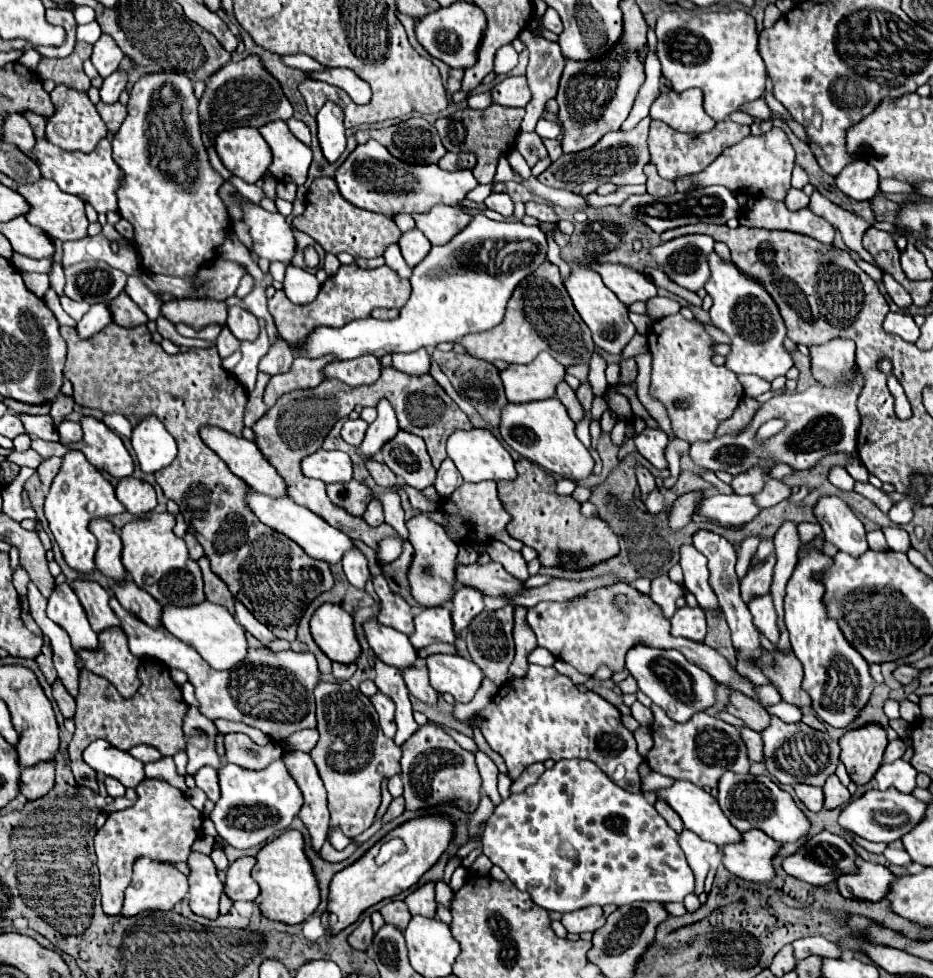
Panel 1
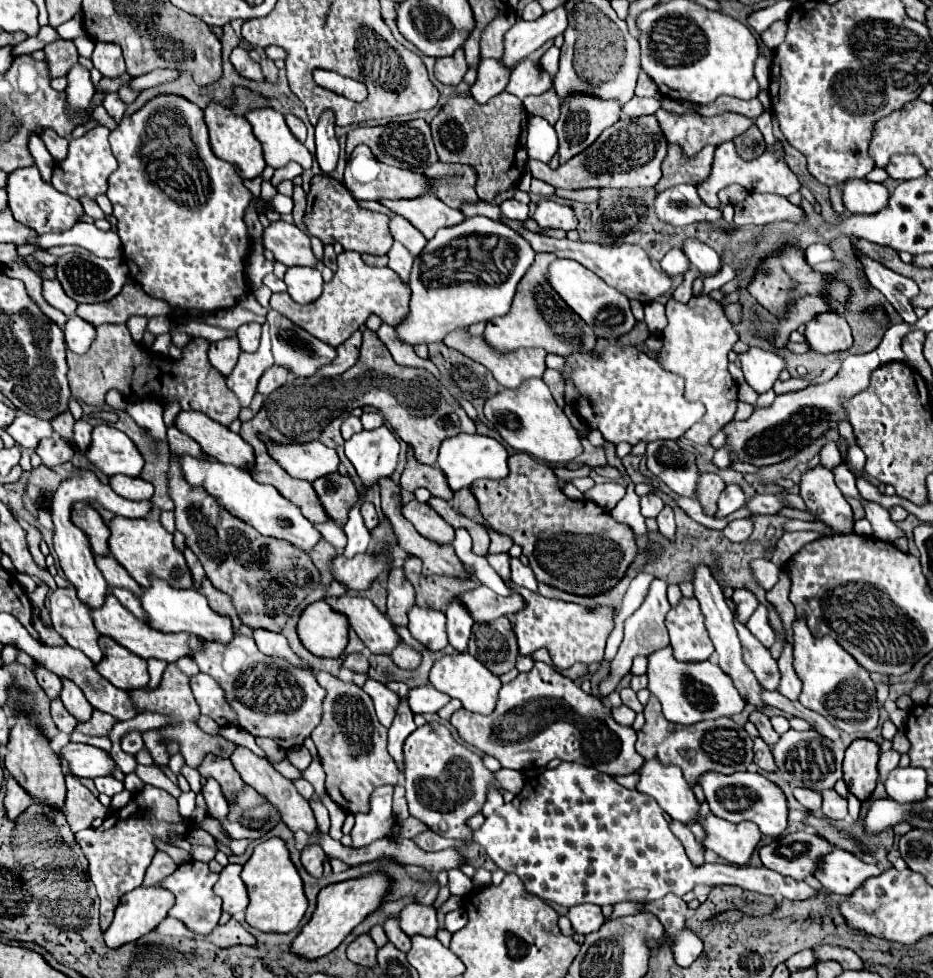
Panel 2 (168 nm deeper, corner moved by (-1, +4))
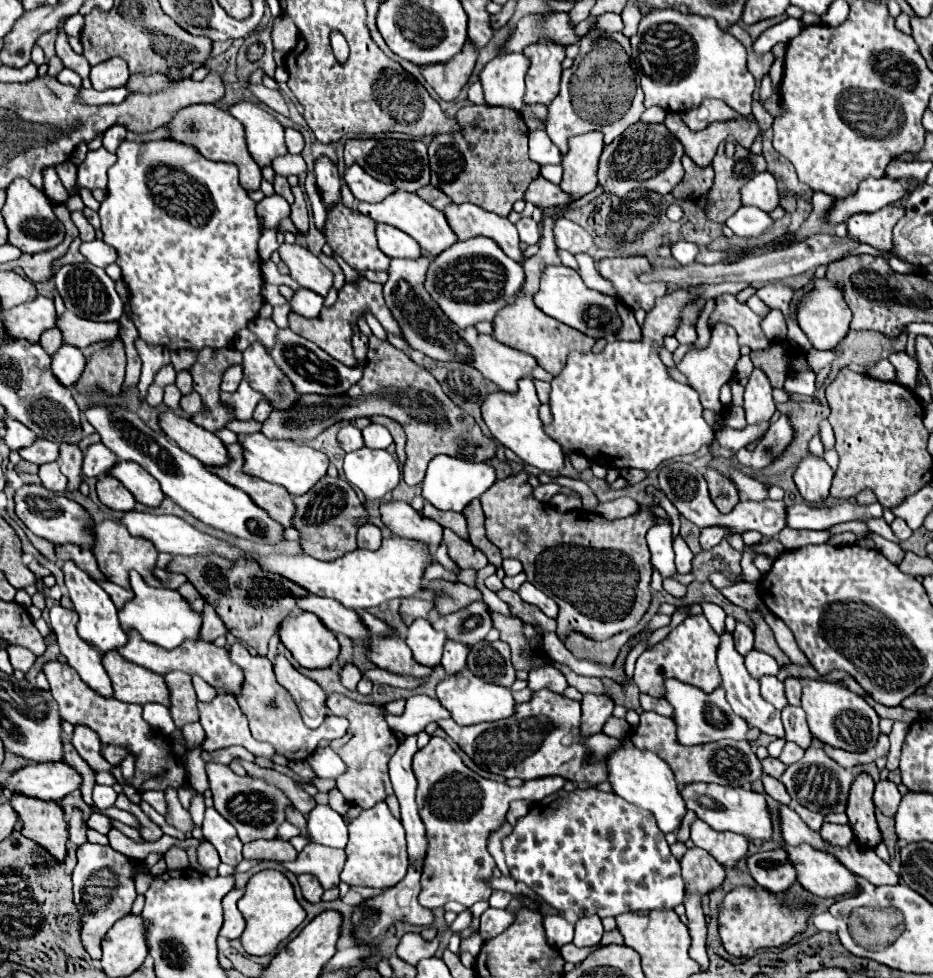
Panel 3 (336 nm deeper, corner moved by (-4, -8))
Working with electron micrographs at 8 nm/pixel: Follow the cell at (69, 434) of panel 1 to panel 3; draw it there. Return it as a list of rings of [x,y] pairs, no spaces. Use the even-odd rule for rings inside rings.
[[[98,442],[98,444],[92,444],[84,450],[82,472],[84,472],[84,476],[102,476],[116,462],[118,462],[118,458],[112,456],[112,452],[108,452],[108,448],[104,448],[104,444]]]

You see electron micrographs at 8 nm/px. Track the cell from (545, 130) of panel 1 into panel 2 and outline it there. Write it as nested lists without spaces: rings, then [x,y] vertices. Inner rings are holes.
[[[531,118],[527,130],[527,154],[529,158],[549,162],[557,152],[555,128],[545,118]]]

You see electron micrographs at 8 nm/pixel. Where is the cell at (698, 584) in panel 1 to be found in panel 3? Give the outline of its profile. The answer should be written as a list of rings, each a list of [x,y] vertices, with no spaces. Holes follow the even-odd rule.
[[[726,630],[720,634],[718,668],[720,668],[720,674],[722,674],[722,688],[726,690],[726,700],[732,706],[732,712],[744,716],[748,720],[748,724],[758,728],[760,732],[776,736],[776,738],[784,738],[784,728],[782,728],[782,722],[780,722],[780,712],[776,712],[776,708],[772,708],[772,704],[768,704],[760,696],[758,680],[754,680],[752,674],[748,672],[748,668],[744,666],[744,656],[740,656],[740,652],[734,646],[734,634],[730,634]]]

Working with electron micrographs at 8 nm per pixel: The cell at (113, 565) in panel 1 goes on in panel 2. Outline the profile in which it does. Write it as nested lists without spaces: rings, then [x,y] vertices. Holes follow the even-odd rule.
[[[77,502],[77,504],[73,504],[71,516],[73,516],[73,524],[77,524],[89,538],[93,554],[101,554],[101,556],[109,554],[109,546],[107,546],[109,528],[103,522],[103,518],[99,516],[99,512],[95,508],[91,508],[89,504]]]

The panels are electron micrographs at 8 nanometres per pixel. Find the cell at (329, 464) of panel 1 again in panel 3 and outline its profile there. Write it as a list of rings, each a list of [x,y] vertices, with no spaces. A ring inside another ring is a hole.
[[[248,434],[238,438],[238,442],[244,446],[244,470],[248,474],[272,484],[280,484],[294,496],[306,494],[320,478],[326,476],[330,464],[324,452],[318,452],[306,444],[296,444],[292,440],[270,440],[264,434]]]

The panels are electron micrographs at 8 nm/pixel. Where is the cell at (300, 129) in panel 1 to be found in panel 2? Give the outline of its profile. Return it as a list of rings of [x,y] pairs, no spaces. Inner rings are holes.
[[[287,114],[285,120],[287,120],[287,126],[289,126],[291,134],[293,134],[299,142],[305,142],[305,136],[307,136],[307,128],[305,128],[305,124],[303,124],[297,116],[293,116],[293,114]]]

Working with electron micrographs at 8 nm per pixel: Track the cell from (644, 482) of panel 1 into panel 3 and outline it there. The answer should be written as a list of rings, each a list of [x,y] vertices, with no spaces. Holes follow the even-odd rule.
[[[654,524],[648,530],[648,548],[652,552],[652,564],[660,570],[662,578],[668,578],[676,572],[674,568],[674,550],[672,550],[672,528],[668,524]]]

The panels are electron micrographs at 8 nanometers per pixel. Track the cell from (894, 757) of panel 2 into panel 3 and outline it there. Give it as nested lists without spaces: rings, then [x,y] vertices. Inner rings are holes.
[[[880,780],[874,790],[874,804],[882,810],[886,816],[894,816],[896,808],[900,804],[900,792],[898,786],[892,780]]]

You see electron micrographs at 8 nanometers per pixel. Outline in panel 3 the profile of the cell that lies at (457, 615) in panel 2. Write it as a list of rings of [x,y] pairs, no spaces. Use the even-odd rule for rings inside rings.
[[[446,640],[444,654],[442,654],[442,666],[446,668],[448,674],[456,674],[466,666],[466,656],[468,656],[468,646],[466,644]]]

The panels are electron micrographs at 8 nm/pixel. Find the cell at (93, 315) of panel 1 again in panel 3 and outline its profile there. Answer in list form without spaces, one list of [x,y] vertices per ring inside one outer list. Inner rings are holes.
[[[62,344],[52,356],[52,372],[66,388],[72,388],[72,384],[84,372],[84,366],[86,366],[86,356],[82,354],[80,348],[72,344]]]

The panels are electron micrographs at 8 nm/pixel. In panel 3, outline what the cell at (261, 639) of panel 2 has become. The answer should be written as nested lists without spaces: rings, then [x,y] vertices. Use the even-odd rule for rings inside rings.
[[[276,654],[274,658],[274,674],[276,680],[288,688],[288,692],[292,692],[292,698],[300,704],[304,724],[308,728],[318,728],[324,722],[324,716],[328,716],[324,704],[326,692],[314,680],[302,676],[282,654]]]

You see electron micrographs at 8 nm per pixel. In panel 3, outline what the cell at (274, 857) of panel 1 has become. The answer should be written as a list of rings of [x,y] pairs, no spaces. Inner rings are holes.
[[[262,870],[256,872],[248,884],[242,900],[238,902],[240,912],[246,918],[246,930],[242,934],[242,944],[248,954],[252,956],[264,956],[264,954],[276,954],[280,942],[284,942],[306,918],[304,908],[298,904],[294,896],[294,886],[290,880],[278,872],[278,870]]]

